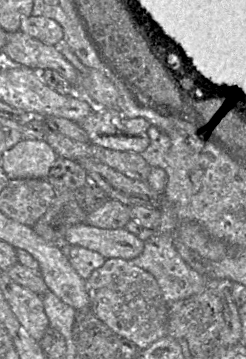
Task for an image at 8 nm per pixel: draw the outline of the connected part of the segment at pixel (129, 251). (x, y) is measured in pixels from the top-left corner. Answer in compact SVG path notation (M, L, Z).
M86 223L70 227L65 233L64 243L95 251L105 259L132 260L144 249L143 237L138 237L125 228L102 229Z

